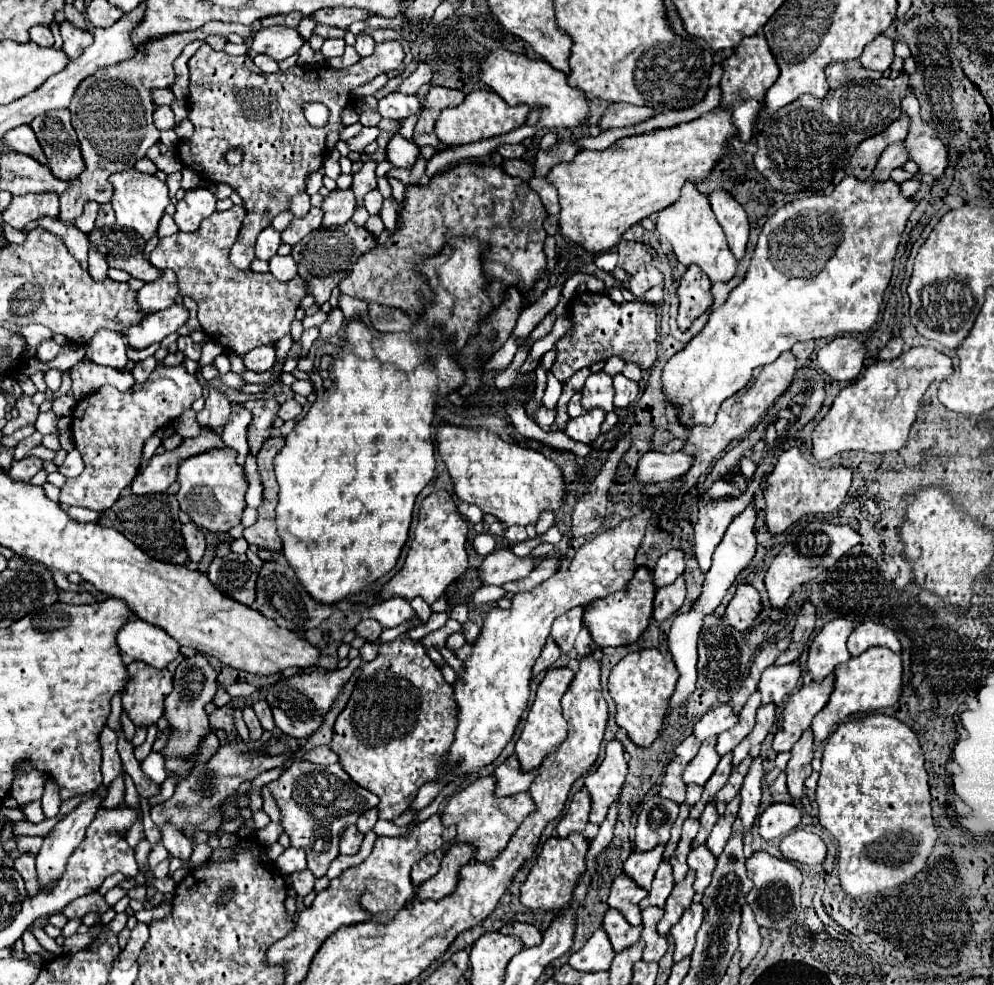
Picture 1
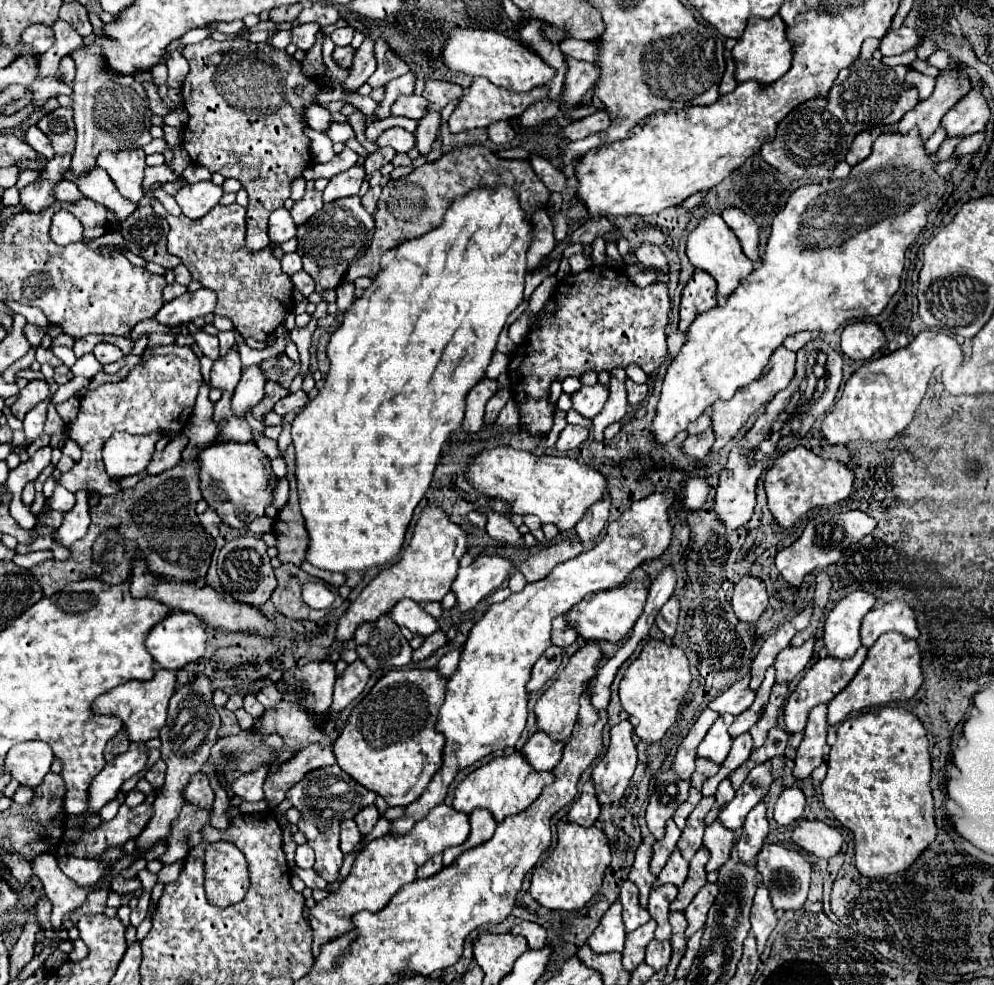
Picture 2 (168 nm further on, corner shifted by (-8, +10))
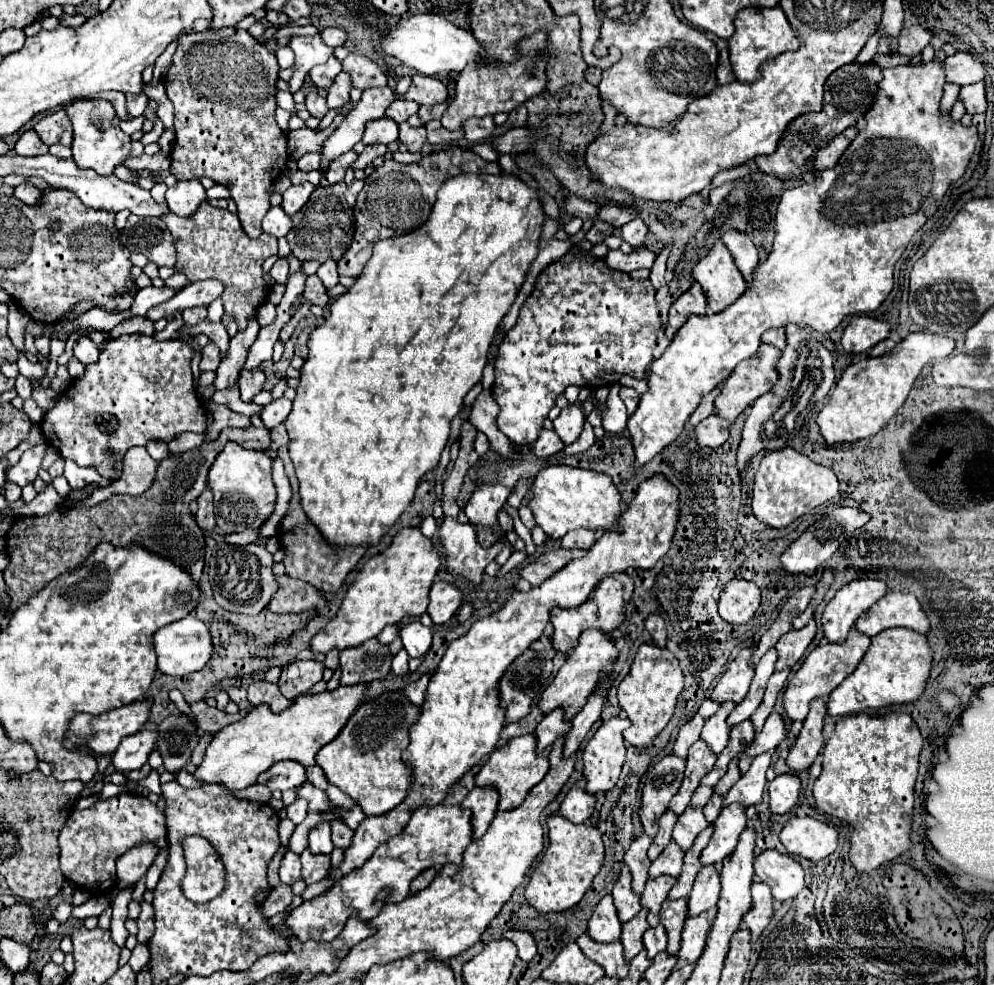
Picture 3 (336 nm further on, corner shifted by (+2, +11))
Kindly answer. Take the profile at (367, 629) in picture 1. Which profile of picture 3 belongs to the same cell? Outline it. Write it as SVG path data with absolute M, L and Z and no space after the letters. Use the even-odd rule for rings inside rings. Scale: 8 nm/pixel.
M377 638L363 642L361 646L353 646L341 652L341 686L365 684L377 678L385 678L391 672L393 654L389 646L381 644Z

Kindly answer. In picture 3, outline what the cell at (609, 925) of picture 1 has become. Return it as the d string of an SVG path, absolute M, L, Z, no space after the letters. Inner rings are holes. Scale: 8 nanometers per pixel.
M623 866L621 876L615 882L611 894L615 898L615 908L617 908L617 916L619 916L621 924L629 922L635 914L639 914L641 904L639 904L639 896L633 894L633 890L631 890L631 872L627 866Z

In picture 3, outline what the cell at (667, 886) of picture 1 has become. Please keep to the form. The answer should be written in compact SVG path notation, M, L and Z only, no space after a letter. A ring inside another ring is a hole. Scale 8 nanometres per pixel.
M671 840L667 844L667 848L661 852L661 856L651 864L649 868L649 878L657 878L657 876L663 876L663 874L669 874L673 878L679 876L681 872L681 866L683 866L683 850Z

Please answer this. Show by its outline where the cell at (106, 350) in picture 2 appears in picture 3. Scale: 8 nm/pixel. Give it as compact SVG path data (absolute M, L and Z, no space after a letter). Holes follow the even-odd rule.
M81 336L81 338L75 342L73 352L75 352L75 358L77 358L81 364L85 364L85 366L97 364L97 358L99 358L99 354L101 354L101 350L99 350L99 348L93 344L93 340L89 340L87 336Z

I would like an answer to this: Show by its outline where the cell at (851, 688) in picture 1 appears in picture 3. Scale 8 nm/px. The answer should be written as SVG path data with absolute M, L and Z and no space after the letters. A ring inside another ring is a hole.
M889 628L871 638L871 646L861 658L857 670L833 690L827 698L829 716L845 716L863 712L867 708L881 708L887 704L905 704L915 702L929 678L931 670L931 648L927 638L909 628Z

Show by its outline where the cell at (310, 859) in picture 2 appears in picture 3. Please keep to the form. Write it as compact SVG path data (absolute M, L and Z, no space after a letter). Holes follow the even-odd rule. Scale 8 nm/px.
M289 850L281 862L279 876L283 884L293 884L297 878L301 878L301 856Z

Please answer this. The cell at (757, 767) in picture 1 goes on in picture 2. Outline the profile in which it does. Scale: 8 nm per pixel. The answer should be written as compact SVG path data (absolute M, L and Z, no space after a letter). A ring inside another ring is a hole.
M759 803L753 807L745 819L743 833L737 841L737 857L745 865L755 865L755 857L761 851L769 833L769 823L765 819L765 805Z

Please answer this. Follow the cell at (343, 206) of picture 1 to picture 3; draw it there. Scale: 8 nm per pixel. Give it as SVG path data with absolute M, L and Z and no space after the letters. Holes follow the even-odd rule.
M345 152L345 154L341 154L341 158L335 158L335 160L329 164L329 170L327 170L327 174L321 178L321 184L319 184L319 186L333 186L333 184L337 184L337 182L343 182L347 168L349 168L355 160L357 160L357 154L355 154L355 152Z

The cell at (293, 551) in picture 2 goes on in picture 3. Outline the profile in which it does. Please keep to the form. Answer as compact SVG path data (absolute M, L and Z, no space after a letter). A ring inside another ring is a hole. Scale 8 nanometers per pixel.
M281 446L277 450L277 454L281 456L283 464L285 464L285 474L289 476L289 482L291 482L291 488L293 488L293 498L289 502L289 508L287 508L287 514L283 516L281 520L281 526L279 526L279 532L277 532L277 538L279 538L279 546L283 550L283 564L287 568L287 574L293 576L293 578L299 578L299 580L305 580L309 584L313 584L315 588L323 590L323 592L337 592L343 584L345 584L345 578L347 574L355 568L355 564L359 562L359 558L365 554L365 548L355 548L355 550L345 550L345 552L339 552L339 550L333 550L323 538L321 534L317 532L317 528L309 522L309 518L305 516L305 512L301 510L301 504L299 504L299 494L297 494L297 488L299 488L299 482L295 478L295 472L293 472L293 464L291 464L291 458L287 454L287 446Z

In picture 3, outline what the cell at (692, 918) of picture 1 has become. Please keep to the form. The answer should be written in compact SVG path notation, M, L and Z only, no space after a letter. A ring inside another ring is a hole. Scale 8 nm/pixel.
M703 866L695 878L691 896L689 896L689 912L687 916L699 916L701 912L709 910L711 906L717 904L719 900L719 890L721 890L721 882L719 882L719 872L713 866Z

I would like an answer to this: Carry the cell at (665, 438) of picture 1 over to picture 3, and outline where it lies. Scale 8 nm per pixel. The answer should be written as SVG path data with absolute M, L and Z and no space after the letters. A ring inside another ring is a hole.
M717 388L717 390L713 390L713 392L709 392L709 394L701 400L701 404L697 406L697 410L691 414L689 422L691 422L693 426L697 426L701 420L705 420L707 416L711 416L711 414L713 414L713 400L715 400L717 392L719 392L719 388Z

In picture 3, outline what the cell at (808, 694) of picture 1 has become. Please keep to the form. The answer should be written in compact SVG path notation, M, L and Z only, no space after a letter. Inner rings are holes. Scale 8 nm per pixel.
M853 628L843 644L831 644L831 642L827 642L827 644L817 646L805 658L803 666L787 682L787 690L785 690L785 696L783 696L783 708L785 708L787 718L791 722L795 722L795 720L803 722L805 716L807 716L807 712L809 712L809 702L813 698L823 698L823 696L831 694L845 680L845 676L849 676L857 668L859 660L863 658L863 654L869 648L869 644L871 644L871 638L865 636L865 634L859 634Z

